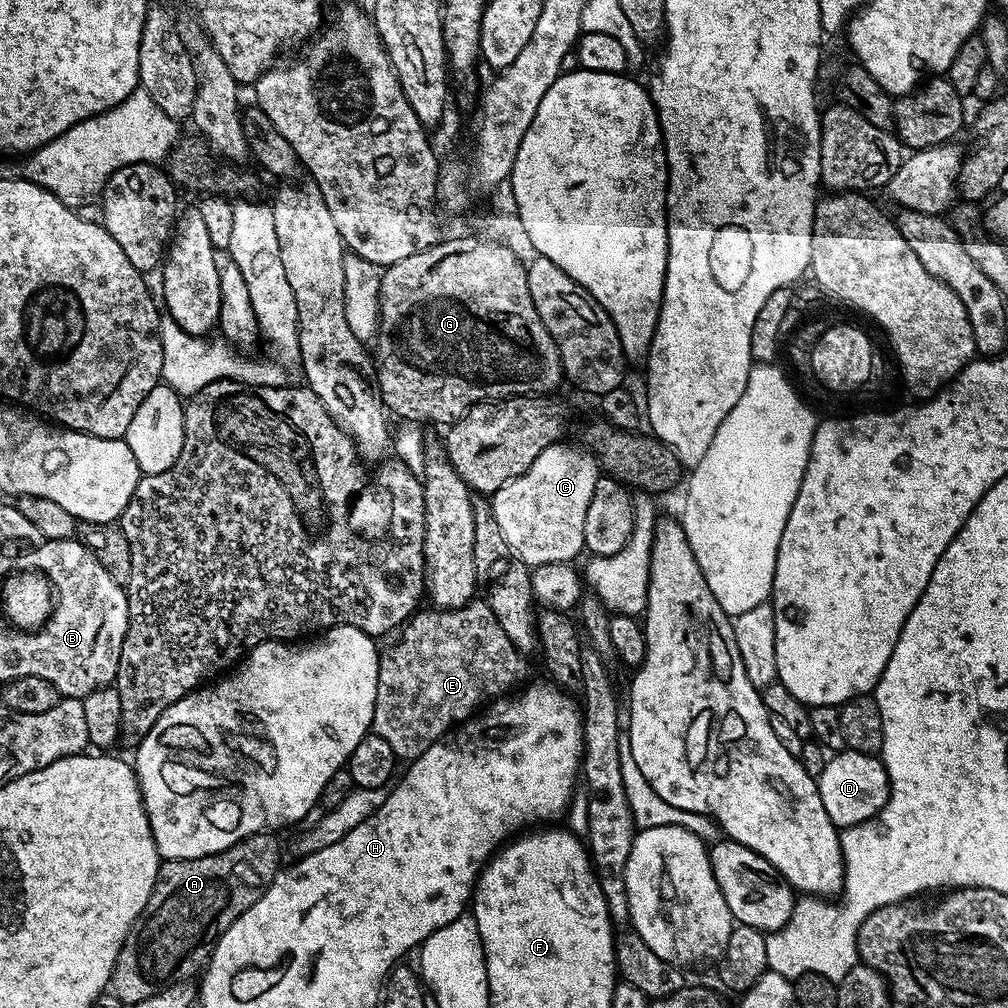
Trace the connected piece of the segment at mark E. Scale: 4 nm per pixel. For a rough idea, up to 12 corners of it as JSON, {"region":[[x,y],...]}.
{"region":[[487,600],[380,658],[371,731],[421,756],[524,672]]}

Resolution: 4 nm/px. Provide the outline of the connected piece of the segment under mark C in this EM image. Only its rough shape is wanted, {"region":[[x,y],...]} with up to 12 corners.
{"region":[[546,446],[491,493],[523,564],[585,551],[600,461]]}

